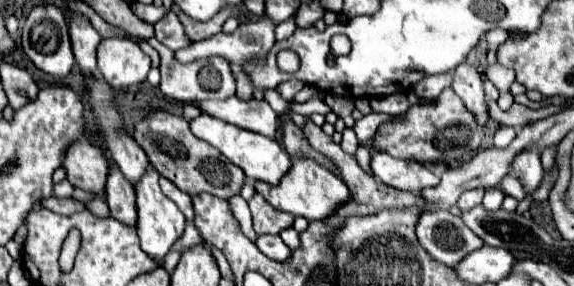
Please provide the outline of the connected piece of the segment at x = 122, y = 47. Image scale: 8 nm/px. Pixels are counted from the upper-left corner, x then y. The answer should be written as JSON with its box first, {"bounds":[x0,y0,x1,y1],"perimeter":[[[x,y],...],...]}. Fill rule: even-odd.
{"bounds":[97,39,151,87],"perimeter":[[[103,39],[97,47],[99,73],[111,87],[143,83],[151,69],[151,59],[131,39]]]}

